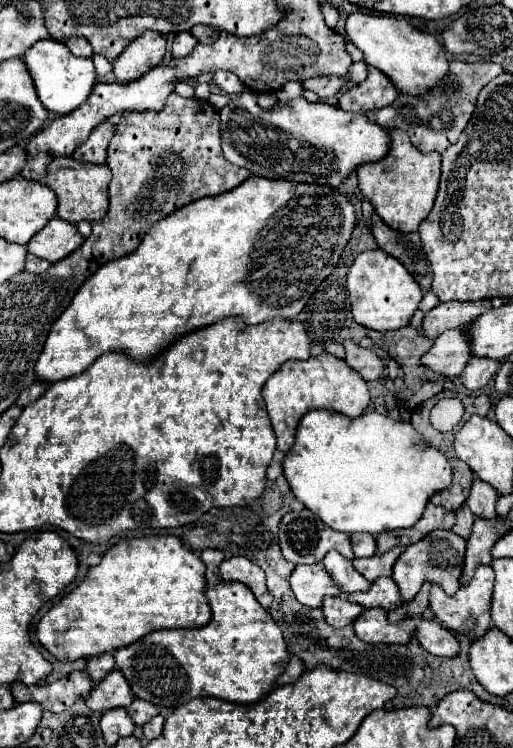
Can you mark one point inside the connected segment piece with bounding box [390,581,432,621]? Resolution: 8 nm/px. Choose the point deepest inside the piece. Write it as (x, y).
(415, 607)

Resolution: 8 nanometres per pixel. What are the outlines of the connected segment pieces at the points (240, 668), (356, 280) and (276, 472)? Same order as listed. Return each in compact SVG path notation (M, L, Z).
M218 583L206 589L206 599L212 609L212 619L198 629L160 629L152 631L136 643L116 649L116 669L126 677L138 699L156 703L162 709L174 709L194 697L218 697L234 703L256 703L272 687L276 677L288 663L288 649L278 623L256 601L254 593L244 583Z
M380 249L364 251L356 257L348 271L348 293L354 321L374 331L396 331L408 325L410 317L418 309L418 303L422 301L422 289L408 269Z
M276 451L274 461L268 465L268 471L266 471L268 481L274 481L276 477L280 477L280 475L282 475L282 457L284 457L284 453L282 453L282 451Z

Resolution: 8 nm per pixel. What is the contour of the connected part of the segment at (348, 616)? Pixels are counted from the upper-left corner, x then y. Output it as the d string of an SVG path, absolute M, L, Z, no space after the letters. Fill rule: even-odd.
M324 597L322 603L322 611L324 611L324 619L328 625L332 627L346 627L350 625L362 611L362 605L350 603L342 597Z

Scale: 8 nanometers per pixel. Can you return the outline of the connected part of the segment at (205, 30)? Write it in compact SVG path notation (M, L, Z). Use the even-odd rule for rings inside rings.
M198 25L198 27L192 27L190 33L198 39L198 43L204 43L204 45L210 45L210 43L214 43L218 39L218 31L212 29L212 27Z

